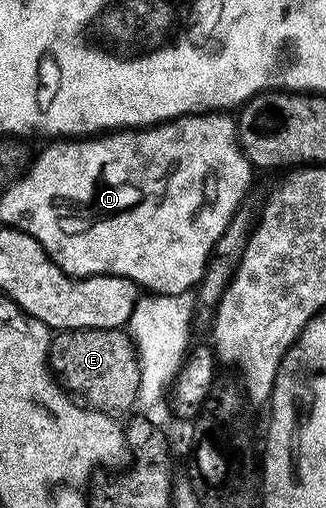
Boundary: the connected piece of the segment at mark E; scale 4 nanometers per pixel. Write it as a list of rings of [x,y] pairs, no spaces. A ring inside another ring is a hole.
[[[123,329],[61,330],[53,337],[52,346],[48,349],[48,364],[53,375],[90,410],[121,416],[120,414],[126,413],[132,405],[137,405],[140,361],[136,355],[136,345],[132,342],[131,334]]]

